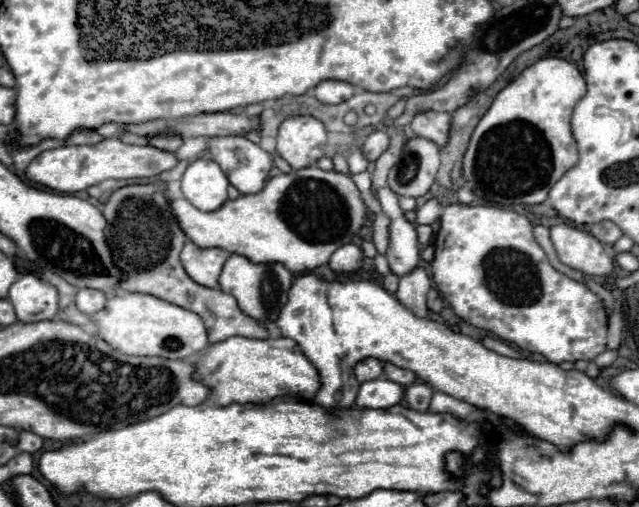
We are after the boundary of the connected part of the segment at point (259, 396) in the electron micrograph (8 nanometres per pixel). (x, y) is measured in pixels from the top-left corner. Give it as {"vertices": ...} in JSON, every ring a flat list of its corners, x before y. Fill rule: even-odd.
{"vertices":[[230,337,208,347,206,355,196,363,194,379,212,389,210,401,216,405,230,403,266,403,274,397,296,397,300,401,314,401,320,389,318,369,300,351,296,341,288,337,278,339,246,339]]}

